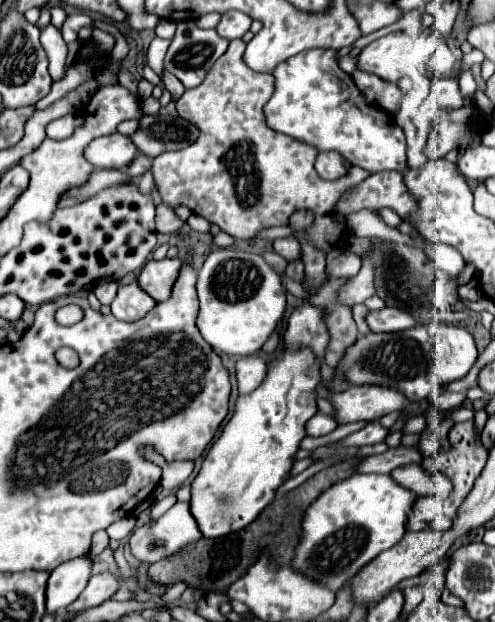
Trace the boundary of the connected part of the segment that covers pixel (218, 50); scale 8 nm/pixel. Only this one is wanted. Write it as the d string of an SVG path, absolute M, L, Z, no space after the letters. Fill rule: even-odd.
M182 21L182 23L178 23L174 41L164 59L164 69L172 71L186 89L196 87L204 81L208 69L212 69L212 65L218 61L218 57L224 55L224 49L228 49L228 43L230 41L220 37L216 33L216 29L200 29L194 25L194 21Z

